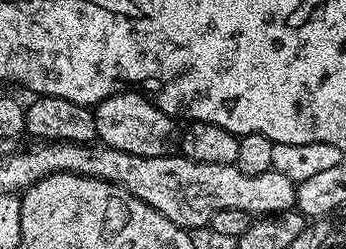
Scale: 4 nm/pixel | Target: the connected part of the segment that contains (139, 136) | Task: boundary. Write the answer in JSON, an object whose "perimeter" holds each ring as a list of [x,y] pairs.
{"perimeter":[[[137,89],[117,91],[115,95],[110,95],[104,101],[96,104],[93,112],[96,117],[96,133],[98,134],[98,139],[107,147],[120,149],[120,153],[132,153],[136,157],[164,157],[175,150],[176,136],[180,131],[179,124],[174,124],[177,123],[175,116],[161,111],[152,100],[147,99]]]}

